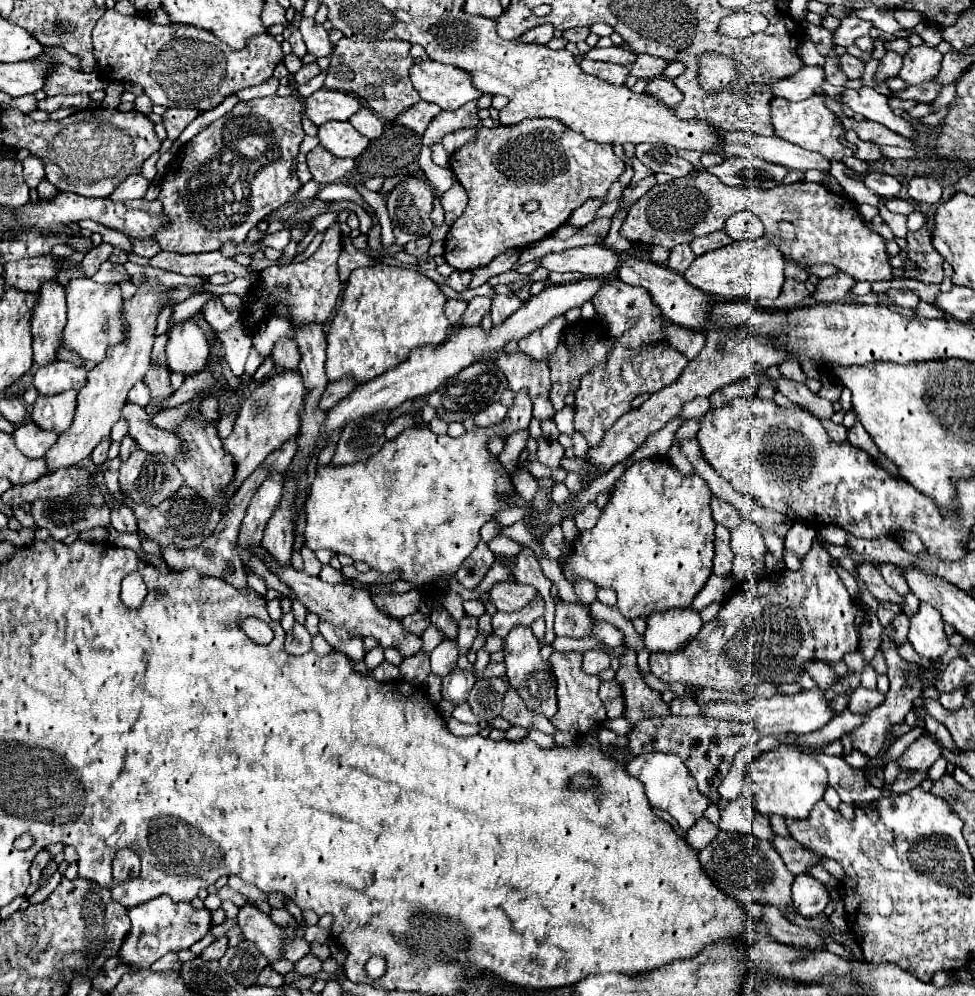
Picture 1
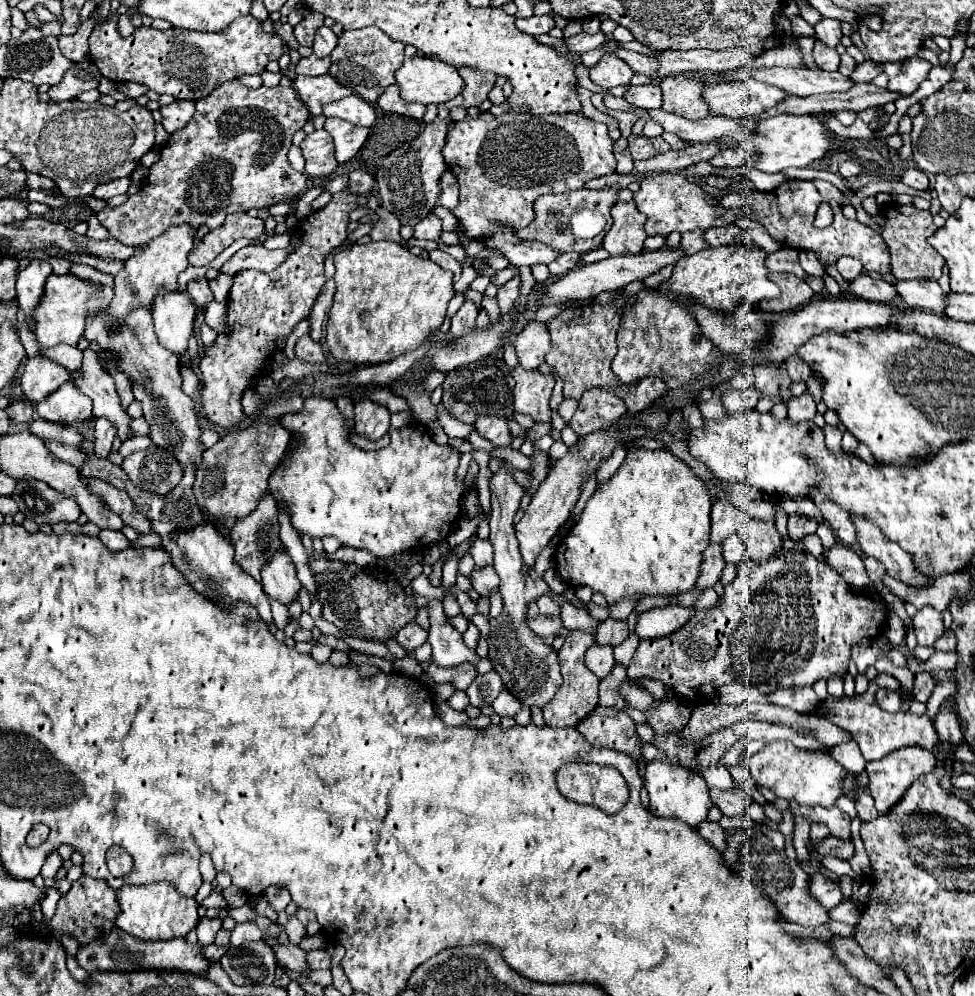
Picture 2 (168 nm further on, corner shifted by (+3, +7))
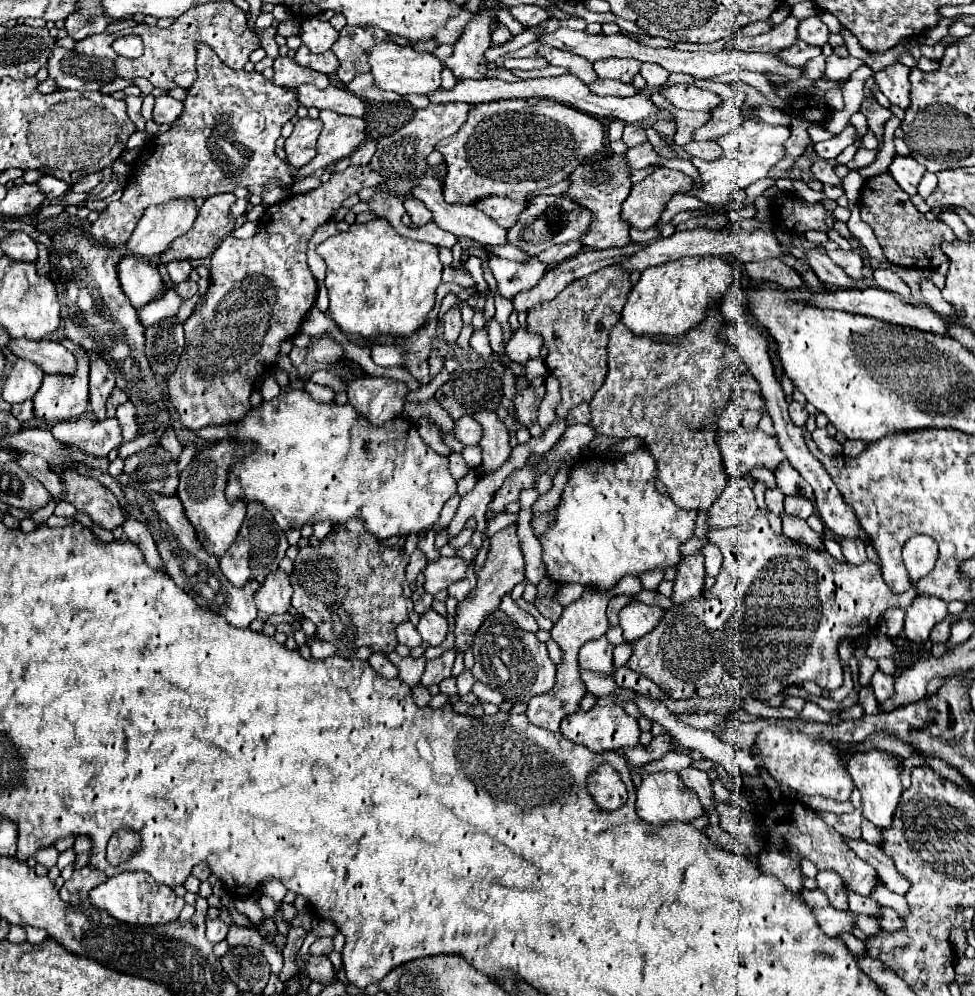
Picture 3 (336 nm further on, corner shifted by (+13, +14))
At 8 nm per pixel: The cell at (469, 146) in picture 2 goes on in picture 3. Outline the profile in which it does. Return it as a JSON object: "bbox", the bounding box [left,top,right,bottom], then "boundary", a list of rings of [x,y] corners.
{"bbox":[436,99,604,205],"boundary":[[[524,99],[492,101],[470,105],[468,117],[454,135],[442,139],[436,151],[442,153],[448,173],[444,177],[446,203],[474,205],[484,197],[506,197],[512,201],[528,201],[534,191],[546,189],[558,181],[564,181],[580,163],[604,149],[604,125],[574,107],[540,99],[536,105],[528,105]]]}

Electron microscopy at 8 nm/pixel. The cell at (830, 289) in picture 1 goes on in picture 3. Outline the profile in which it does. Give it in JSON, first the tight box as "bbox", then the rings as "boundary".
{"bbox":[828,249,862,279],"boundary":[[[838,249],[838,251],[828,251],[828,257],[836,263],[836,265],[840,265],[846,273],[850,273],[850,277],[858,277],[858,279],[862,279],[862,257],[860,257],[860,253],[858,251],[842,251],[842,249]]]}

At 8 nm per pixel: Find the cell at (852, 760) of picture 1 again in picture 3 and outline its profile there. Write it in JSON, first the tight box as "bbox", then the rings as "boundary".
{"bbox":[858,685,882,715],"boundary":[[[870,685],[866,687],[860,687],[860,693],[858,693],[858,705],[862,705],[864,709],[864,715],[880,715],[882,709],[874,697],[874,691],[870,689]]]}

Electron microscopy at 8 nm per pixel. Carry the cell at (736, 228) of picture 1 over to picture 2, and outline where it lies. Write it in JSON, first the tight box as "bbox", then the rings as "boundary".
{"bbox":[736,218,780,254],"boundary":[[[738,218],[738,220],[736,220],[736,226],[740,226],[740,228],[748,230],[750,238],[752,238],[760,248],[766,248],[766,252],[768,252],[768,254],[772,254],[772,252],[780,250],[780,242],[772,240],[772,236],[768,236],[766,228],[764,228],[764,226],[760,226],[758,222],[754,222],[754,220],[750,220],[750,218]]]}

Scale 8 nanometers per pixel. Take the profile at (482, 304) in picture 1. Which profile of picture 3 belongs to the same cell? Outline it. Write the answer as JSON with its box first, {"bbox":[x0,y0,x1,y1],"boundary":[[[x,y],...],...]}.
{"bbox":[442,307,462,343],"boundary":[[[452,307],[444,313],[442,317],[442,327],[444,327],[444,339],[448,343],[454,343],[460,335],[460,329],[462,329],[462,319],[460,319],[460,311],[458,307]]]}

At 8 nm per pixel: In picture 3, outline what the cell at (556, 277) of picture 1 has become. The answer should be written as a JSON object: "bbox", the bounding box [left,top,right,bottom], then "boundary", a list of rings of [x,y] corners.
{"bbox":[538,243,582,267],"boundary":[[[564,243],[564,245],[554,245],[554,247],[546,249],[546,251],[542,251],[538,255],[538,259],[542,263],[546,263],[548,267],[556,267],[558,263],[574,257],[578,251],[582,251],[582,245],[580,243]]]}

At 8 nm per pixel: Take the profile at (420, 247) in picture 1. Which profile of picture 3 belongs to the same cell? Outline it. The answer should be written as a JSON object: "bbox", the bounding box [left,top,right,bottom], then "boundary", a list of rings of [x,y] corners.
{"bbox":[404,197,432,227],"boundary":[[[408,197],[408,199],[404,201],[404,209],[406,209],[406,213],[410,215],[412,225],[416,225],[416,227],[426,225],[426,223],[432,219],[430,209],[426,209],[426,205],[424,205],[422,201],[418,201],[416,197]]]}

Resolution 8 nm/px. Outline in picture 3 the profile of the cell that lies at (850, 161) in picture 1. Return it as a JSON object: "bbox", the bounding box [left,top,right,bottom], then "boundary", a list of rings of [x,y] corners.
{"bbox":[812,159,840,185],"boundary":[[[818,159],[812,165],[812,173],[824,185],[840,185],[840,177],[834,173],[834,163],[828,159]]]}

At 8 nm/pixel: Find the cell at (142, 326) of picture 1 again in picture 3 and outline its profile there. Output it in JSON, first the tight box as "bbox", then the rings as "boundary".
{"bbox":[124,201,196,261],"boundary":[[[170,201],[170,205],[150,207],[138,221],[124,249],[134,251],[146,261],[154,261],[162,257],[174,239],[192,227],[196,215],[194,201]]]}

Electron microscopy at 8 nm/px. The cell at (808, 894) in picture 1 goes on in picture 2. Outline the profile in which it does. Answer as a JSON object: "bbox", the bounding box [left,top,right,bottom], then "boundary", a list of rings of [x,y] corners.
{"bbox":[810,872,842,910],"boundary":[[[816,872],[810,878],[810,886],[812,886],[812,896],[816,900],[820,900],[824,908],[832,910],[842,902],[842,892],[840,892],[840,888],[836,886],[836,882],[832,878]]]}

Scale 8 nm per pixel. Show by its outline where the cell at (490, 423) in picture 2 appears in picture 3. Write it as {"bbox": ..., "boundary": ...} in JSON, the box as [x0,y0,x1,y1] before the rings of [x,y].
{"bbox":[454,415,482,445],"boundary":[[[466,415],[462,419],[456,421],[456,429],[454,429],[456,437],[466,443],[466,445],[478,445],[482,439],[482,425],[478,425],[478,421],[474,421],[472,415]]]}

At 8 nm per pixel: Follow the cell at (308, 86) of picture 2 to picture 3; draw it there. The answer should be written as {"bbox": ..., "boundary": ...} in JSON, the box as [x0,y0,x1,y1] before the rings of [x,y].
{"bbox":[274,57,330,89],"boundary":[[[278,57],[274,61],[274,83],[288,87],[288,89],[298,89],[300,85],[314,85],[318,89],[326,89],[330,85],[328,75],[300,67],[294,59],[290,57]]]}

